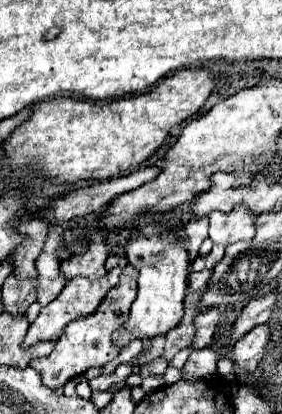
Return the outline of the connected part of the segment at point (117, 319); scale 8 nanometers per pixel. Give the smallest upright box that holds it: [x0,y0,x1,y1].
[30,258,138,390]

